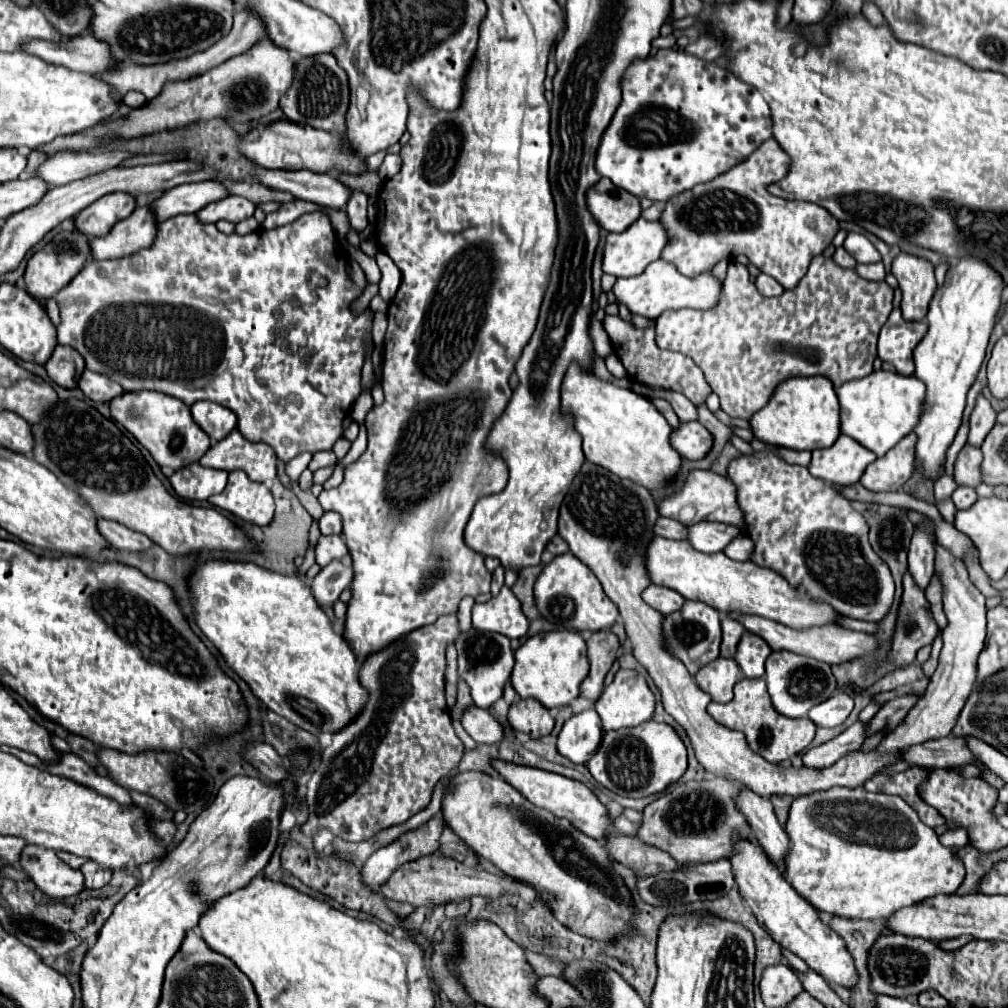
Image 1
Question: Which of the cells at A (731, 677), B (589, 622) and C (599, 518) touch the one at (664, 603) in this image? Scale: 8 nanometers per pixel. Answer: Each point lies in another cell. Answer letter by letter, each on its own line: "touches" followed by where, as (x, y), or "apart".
A: apart
B: apart
C: touches (649, 604)

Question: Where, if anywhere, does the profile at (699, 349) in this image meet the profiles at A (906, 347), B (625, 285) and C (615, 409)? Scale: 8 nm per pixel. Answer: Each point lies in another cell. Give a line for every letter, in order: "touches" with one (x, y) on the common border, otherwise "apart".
A: touches (879, 332)
B: touches (695, 308)
C: apart

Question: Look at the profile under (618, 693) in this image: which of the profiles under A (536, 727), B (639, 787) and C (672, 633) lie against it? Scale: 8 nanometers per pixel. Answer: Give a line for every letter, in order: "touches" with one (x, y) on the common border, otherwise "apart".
A: apart
B: touches (628, 727)
C: apart

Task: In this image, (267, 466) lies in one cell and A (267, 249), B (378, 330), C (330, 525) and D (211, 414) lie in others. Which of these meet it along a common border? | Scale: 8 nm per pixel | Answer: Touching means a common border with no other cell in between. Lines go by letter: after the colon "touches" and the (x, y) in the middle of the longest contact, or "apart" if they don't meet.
A: touches (259, 442)
B: apart
C: apart
D: touches (224, 437)

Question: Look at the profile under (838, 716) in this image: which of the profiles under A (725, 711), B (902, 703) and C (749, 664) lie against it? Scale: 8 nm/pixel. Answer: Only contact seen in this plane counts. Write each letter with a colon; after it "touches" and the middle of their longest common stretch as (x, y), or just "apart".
A: touches (812, 721)
B: apart
C: apart

